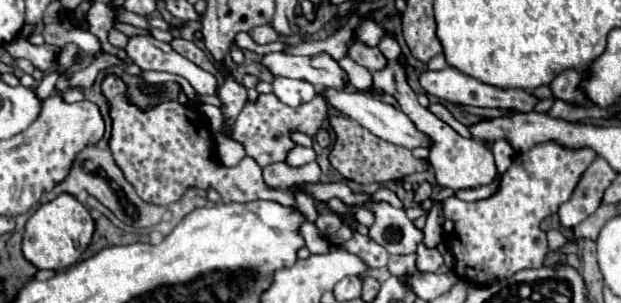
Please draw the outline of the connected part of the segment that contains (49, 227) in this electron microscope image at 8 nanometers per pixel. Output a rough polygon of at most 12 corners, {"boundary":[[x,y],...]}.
{"boundary":[[72,194],[26,222],[24,256],[42,270],[80,260],[94,220]]}

